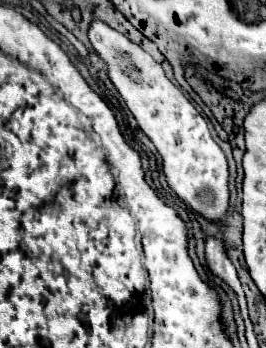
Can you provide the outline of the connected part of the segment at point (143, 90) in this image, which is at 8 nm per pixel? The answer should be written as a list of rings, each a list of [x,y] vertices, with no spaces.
[[[93,18],[87,36],[97,56],[107,64],[107,74],[135,116],[139,130],[161,154],[169,188],[205,220],[213,224],[221,222],[229,210],[229,164],[203,116],[165,76],[161,64],[125,34],[115,32],[111,26],[105,26],[103,20]]]

